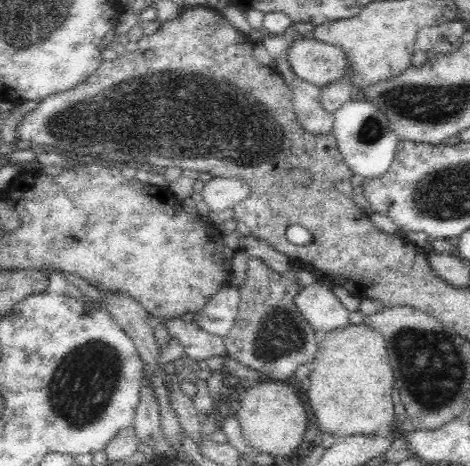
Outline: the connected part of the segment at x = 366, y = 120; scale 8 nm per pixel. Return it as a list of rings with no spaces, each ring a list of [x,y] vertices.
[[[366,99],[351,100],[334,113],[332,134],[337,140],[338,152],[354,175],[359,175],[363,179],[373,179],[382,176],[393,163],[399,139],[391,131],[387,116],[383,115],[379,108]]]

